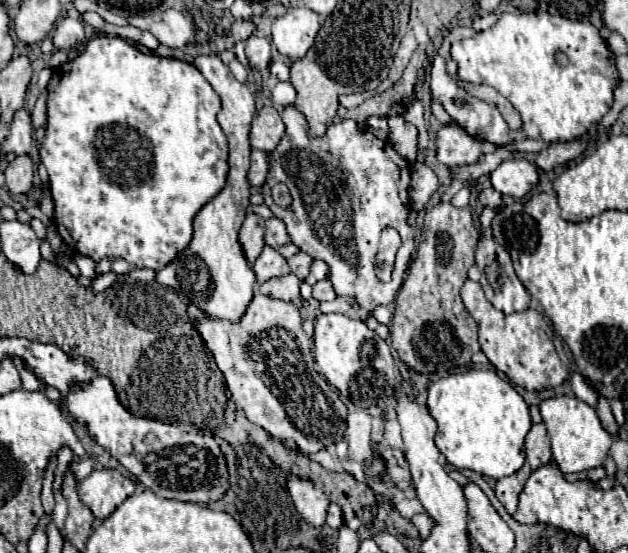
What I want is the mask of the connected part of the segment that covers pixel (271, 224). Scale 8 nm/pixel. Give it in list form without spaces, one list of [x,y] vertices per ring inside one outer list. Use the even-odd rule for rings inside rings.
[[[278,217],[266,219],[266,221],[264,221],[264,229],[266,229],[266,233],[264,233],[264,243],[266,243],[268,247],[278,249],[280,245],[290,243],[288,233],[286,233],[286,227],[284,227],[284,223],[282,223]]]

